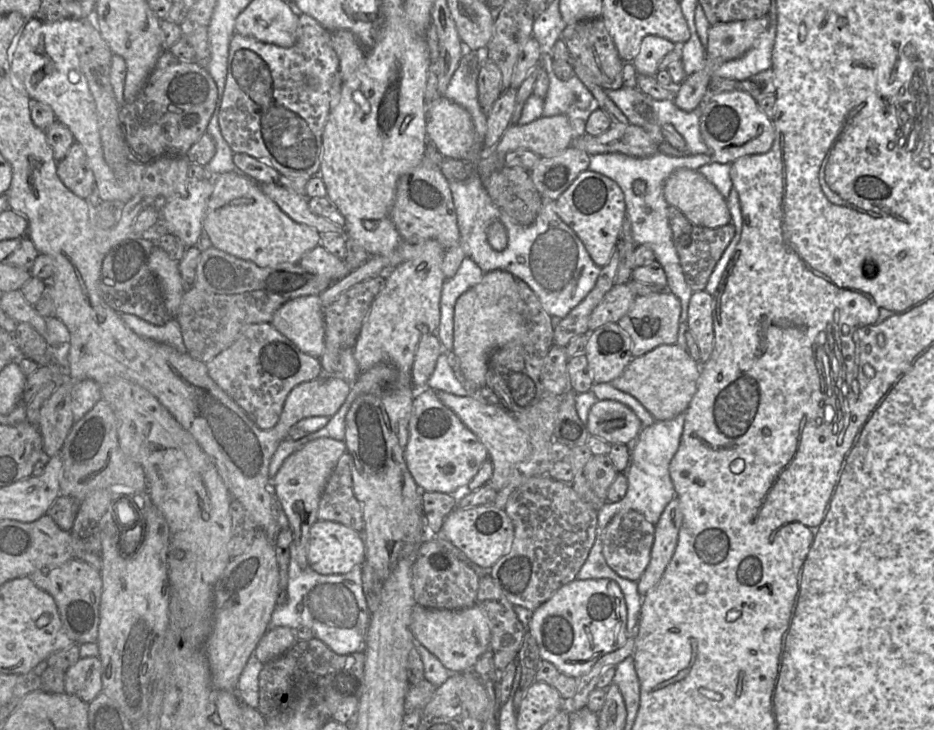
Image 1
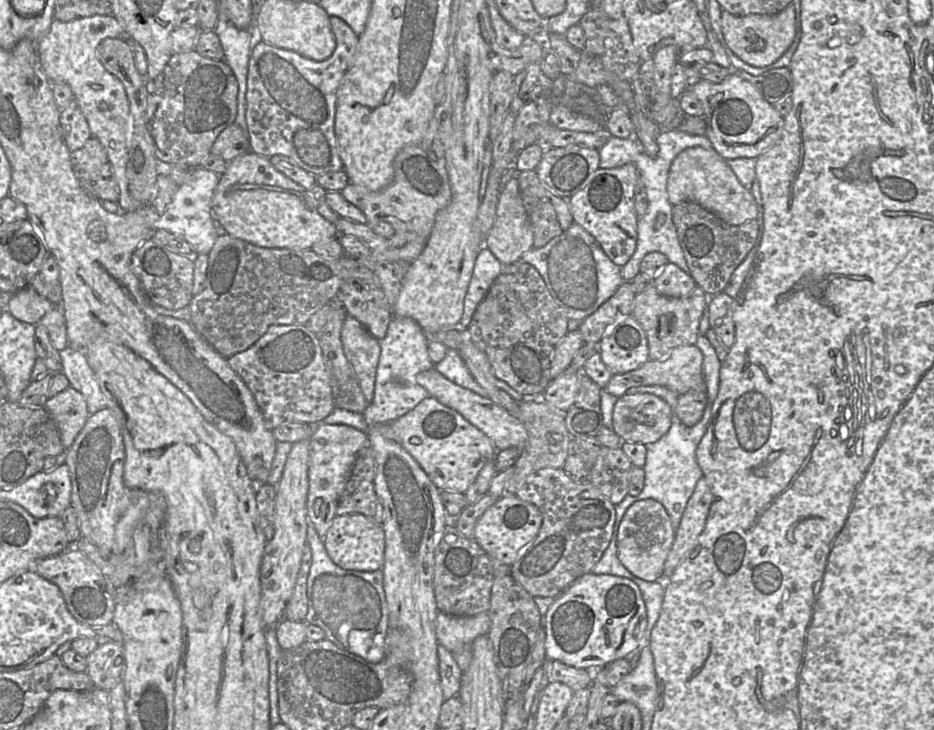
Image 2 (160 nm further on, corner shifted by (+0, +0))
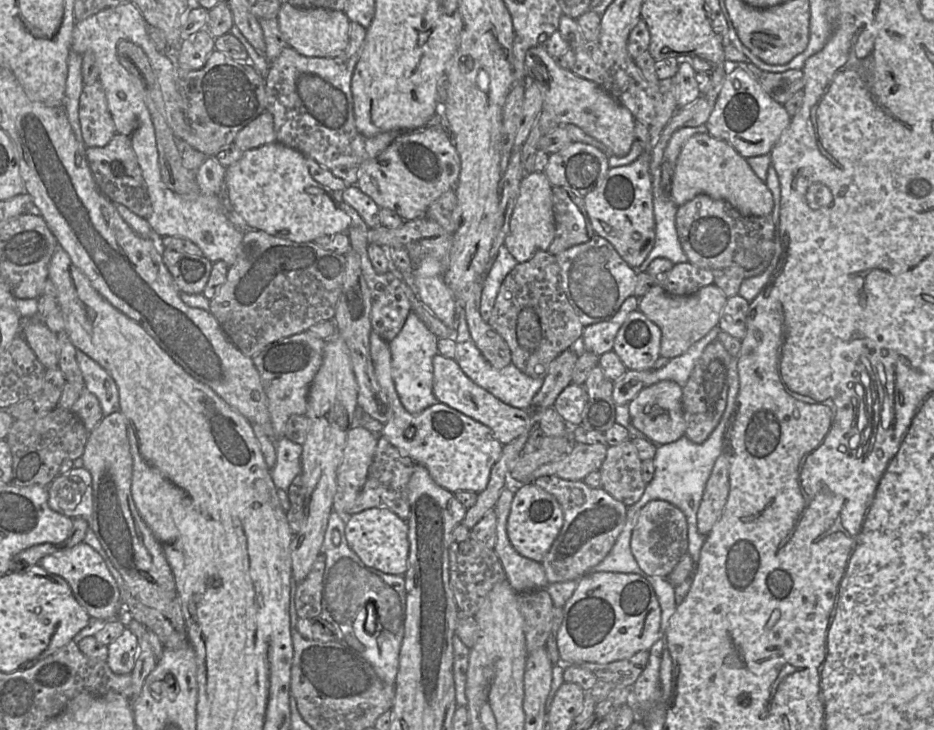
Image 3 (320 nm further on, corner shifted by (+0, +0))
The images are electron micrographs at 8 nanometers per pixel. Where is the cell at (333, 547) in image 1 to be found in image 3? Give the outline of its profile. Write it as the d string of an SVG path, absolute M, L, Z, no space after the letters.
M370 508L349 517L345 527L349 547L362 562L386 574L404 575L408 567L407 521L385 508Z

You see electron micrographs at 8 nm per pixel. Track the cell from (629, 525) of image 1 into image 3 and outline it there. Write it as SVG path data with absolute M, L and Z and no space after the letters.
M652 500L639 512L630 539L631 552L640 569L649 576L668 577L688 554L688 525L683 512L665 500Z

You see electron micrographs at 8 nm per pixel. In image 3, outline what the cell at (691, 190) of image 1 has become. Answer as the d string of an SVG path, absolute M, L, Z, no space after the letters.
M708 133L695 134L686 141L672 175L671 198L678 207L699 194L724 200L744 216L766 216L774 209L771 191L754 173L747 160L730 144Z

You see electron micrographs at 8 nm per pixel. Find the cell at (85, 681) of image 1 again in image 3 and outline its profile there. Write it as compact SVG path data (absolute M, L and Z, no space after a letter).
M125 629L117 639L108 645L106 663L115 674L130 674L135 665L138 651L137 637L129 629Z

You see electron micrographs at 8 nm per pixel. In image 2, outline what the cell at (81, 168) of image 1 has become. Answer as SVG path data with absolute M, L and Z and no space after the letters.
M97 138L88 139L81 148L72 151L70 160L79 184L87 193L101 201L118 202L120 189L106 150Z

